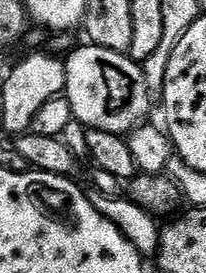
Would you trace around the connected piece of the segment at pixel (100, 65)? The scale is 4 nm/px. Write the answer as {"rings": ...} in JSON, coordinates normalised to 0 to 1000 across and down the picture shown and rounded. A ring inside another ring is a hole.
{"rings":[[[451,165],[413,168],[379,172],[340,205],[316,205],[320,326],[311,359],[350,385],[359,432],[383,454],[403,451],[403,469],[442,480],[500,480],[505,487],[587,495],[597,502],[626,498],[631,484],[694,462],[723,440],[709,432],[728,421],[738,341],[699,297],[689,249],[675,234],[631,220],[626,198]]]}

